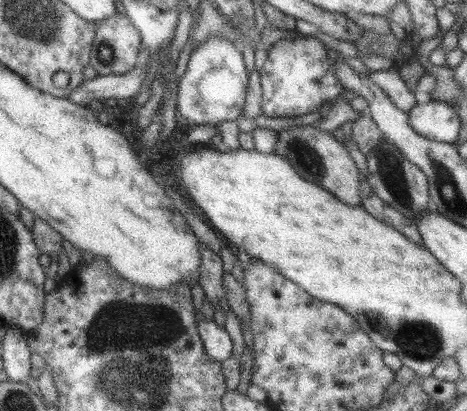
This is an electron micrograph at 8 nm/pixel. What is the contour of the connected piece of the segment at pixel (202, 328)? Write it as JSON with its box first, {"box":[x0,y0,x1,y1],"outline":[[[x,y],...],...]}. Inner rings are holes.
{"box":[197,320,232,363],"outline":[[[200,320],[197,323],[197,333],[202,339],[202,349],[208,359],[221,363],[231,356],[232,341],[224,328],[213,320]]]}

